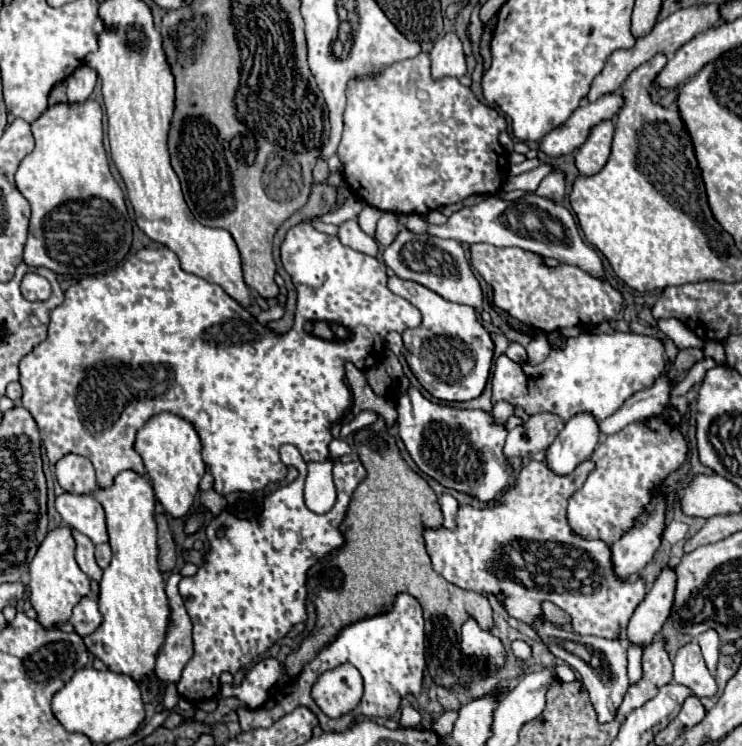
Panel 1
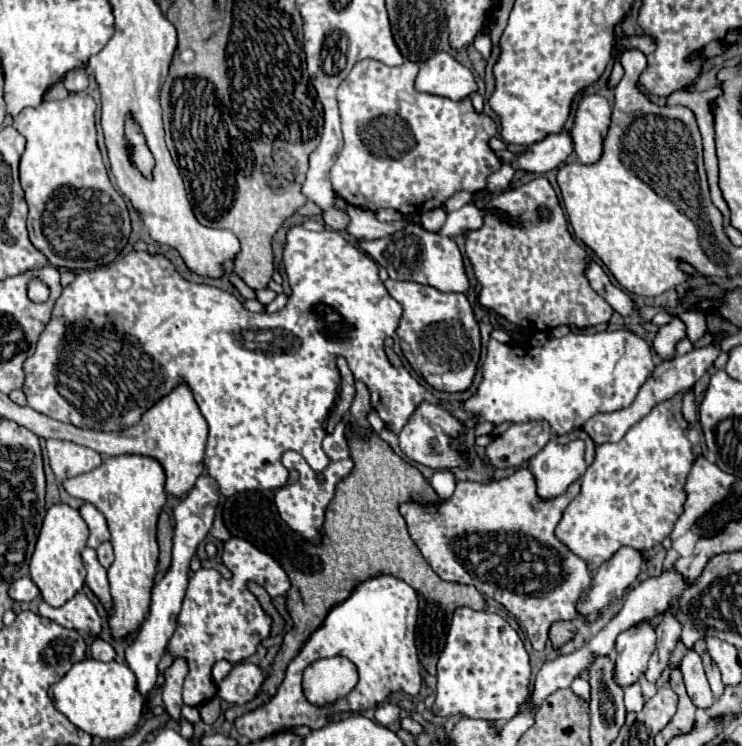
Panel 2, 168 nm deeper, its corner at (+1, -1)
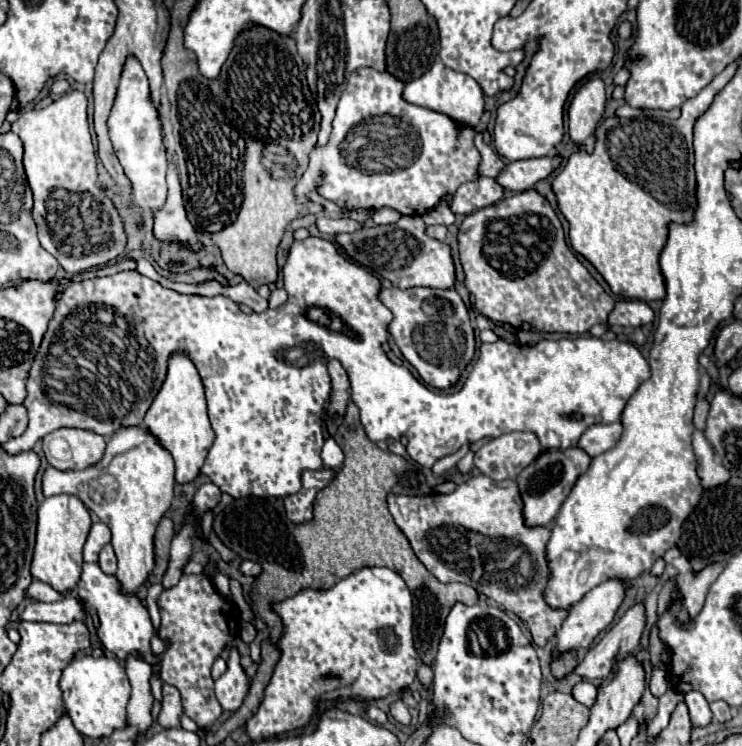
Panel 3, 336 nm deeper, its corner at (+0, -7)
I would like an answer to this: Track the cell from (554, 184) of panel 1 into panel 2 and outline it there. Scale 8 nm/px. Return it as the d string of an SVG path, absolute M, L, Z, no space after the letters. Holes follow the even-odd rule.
M545 176L493 196L485 204L485 210L487 218L483 218L483 226L469 230L465 242L465 256L481 284L479 304L483 308L495 310L511 324L541 332L563 324L585 328L609 322L613 308L591 288L585 276L589 256L573 242L557 194ZM497 212L523 218L523 222L511 226L511 222L499 218Z

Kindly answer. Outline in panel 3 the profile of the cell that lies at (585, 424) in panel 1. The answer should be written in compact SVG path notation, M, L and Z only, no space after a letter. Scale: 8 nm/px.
M574 446L568 450L546 450L528 468L524 468L524 472L520 472L516 482L524 500L524 520L528 520L528 526L546 526L554 520L568 492L572 490L576 480L588 470L590 462L592 458L582 448Z

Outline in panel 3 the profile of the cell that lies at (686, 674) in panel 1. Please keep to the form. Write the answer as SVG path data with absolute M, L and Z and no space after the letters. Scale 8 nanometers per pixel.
M696 690L686 692L684 694L684 702L686 702L688 710L690 710L690 718L692 718L694 726L706 726L706 724L710 724L712 710L710 710L708 700L702 696L702 692L696 692Z

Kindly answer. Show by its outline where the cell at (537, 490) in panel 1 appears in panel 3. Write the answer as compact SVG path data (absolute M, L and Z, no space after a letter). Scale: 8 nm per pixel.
M484 474L472 476L460 484L452 494L430 496L388 496L388 508L398 528L410 540L410 546L418 560L440 582L460 582L472 586L476 592L498 602L508 612L514 612L530 628L536 646L544 648L546 642L556 636L562 622L568 616L568 608L552 608L546 602L546 586L550 580L550 566L546 558L546 544L552 534L550 526L528 526L522 516L522 498L516 480L496 482Z

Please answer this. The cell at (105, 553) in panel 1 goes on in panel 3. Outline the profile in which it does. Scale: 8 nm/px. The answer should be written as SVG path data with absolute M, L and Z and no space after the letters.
M106 544L104 548L102 548L102 552L100 552L100 568L102 568L102 572L106 572L106 574L114 574L116 572L116 556L114 556L114 550L112 550L112 546L110 544Z

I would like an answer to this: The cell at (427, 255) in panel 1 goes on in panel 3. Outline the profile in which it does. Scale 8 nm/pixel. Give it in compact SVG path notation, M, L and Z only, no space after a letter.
M402 216L396 224L388 226L364 226L354 234L340 234L336 236L336 240L352 260L390 280L398 288L454 288L456 270L452 250L448 244L434 240L426 234L426 224L420 216Z

